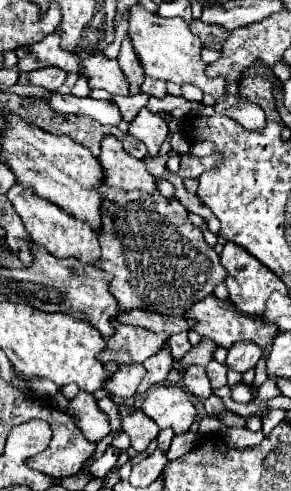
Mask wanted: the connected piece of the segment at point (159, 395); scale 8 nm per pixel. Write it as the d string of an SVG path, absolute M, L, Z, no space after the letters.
M153 386L141 402L141 410L155 420L161 430L173 428L175 434L189 432L195 420L193 400L179 386Z

